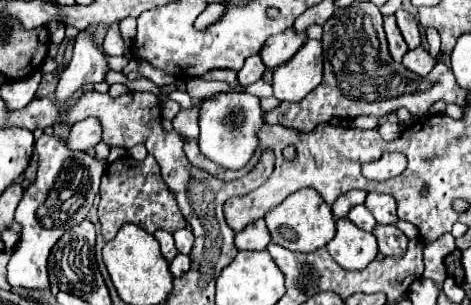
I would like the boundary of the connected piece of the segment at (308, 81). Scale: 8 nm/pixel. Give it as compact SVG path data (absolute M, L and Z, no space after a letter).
M306 40L306 44L272 74L274 96L280 102L300 102L322 82L322 44Z

